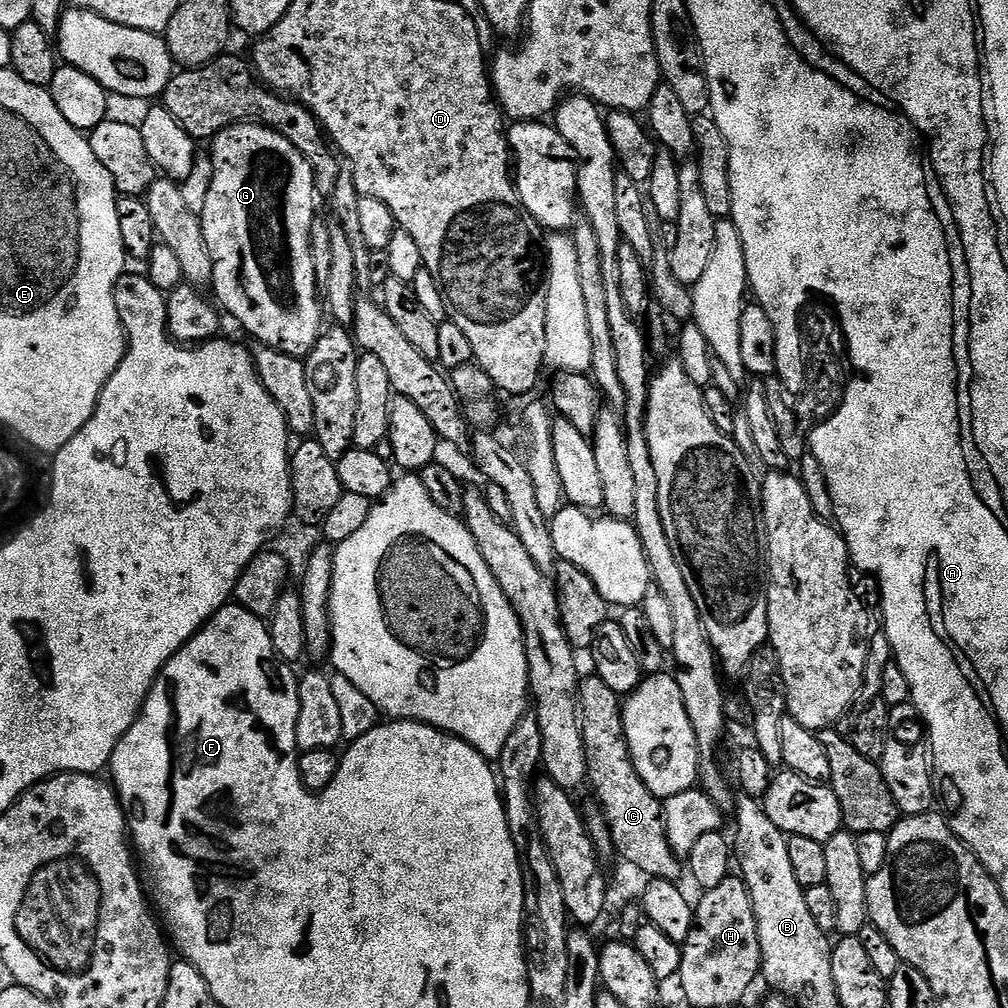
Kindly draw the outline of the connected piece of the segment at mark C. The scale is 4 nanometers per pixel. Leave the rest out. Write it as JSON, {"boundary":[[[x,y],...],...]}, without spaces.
{"boundary":[[[588,674],[581,679],[578,689],[578,703],[580,705],[580,725],[582,726],[582,742],[586,746],[586,762],[588,763],[588,780],[596,787],[596,800],[601,812],[608,820],[608,829],[612,835],[612,846],[615,855],[621,860],[638,866],[654,880],[679,881],[680,868],[682,872],[681,857],[672,853],[668,839],[666,838],[666,826],[662,815],[662,801],[660,797],[650,794],[638,774],[638,770],[632,761],[632,755],[626,742],[624,733],[624,709],[622,697],[610,690],[602,678],[595,674]]]}

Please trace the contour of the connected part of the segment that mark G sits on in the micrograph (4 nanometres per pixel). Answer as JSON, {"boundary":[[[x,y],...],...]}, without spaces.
{"boundary":[[[259,122],[234,124],[222,130],[212,137],[210,147],[214,178],[210,182],[210,194],[206,194],[206,206],[198,215],[202,234],[206,234],[210,262],[214,262],[211,291],[216,291],[219,307],[227,315],[229,312],[253,336],[256,344],[265,344],[282,354],[307,357],[326,324],[322,288],[316,283],[310,246],[310,230],[318,218],[318,193],[310,162],[282,134]]]}

